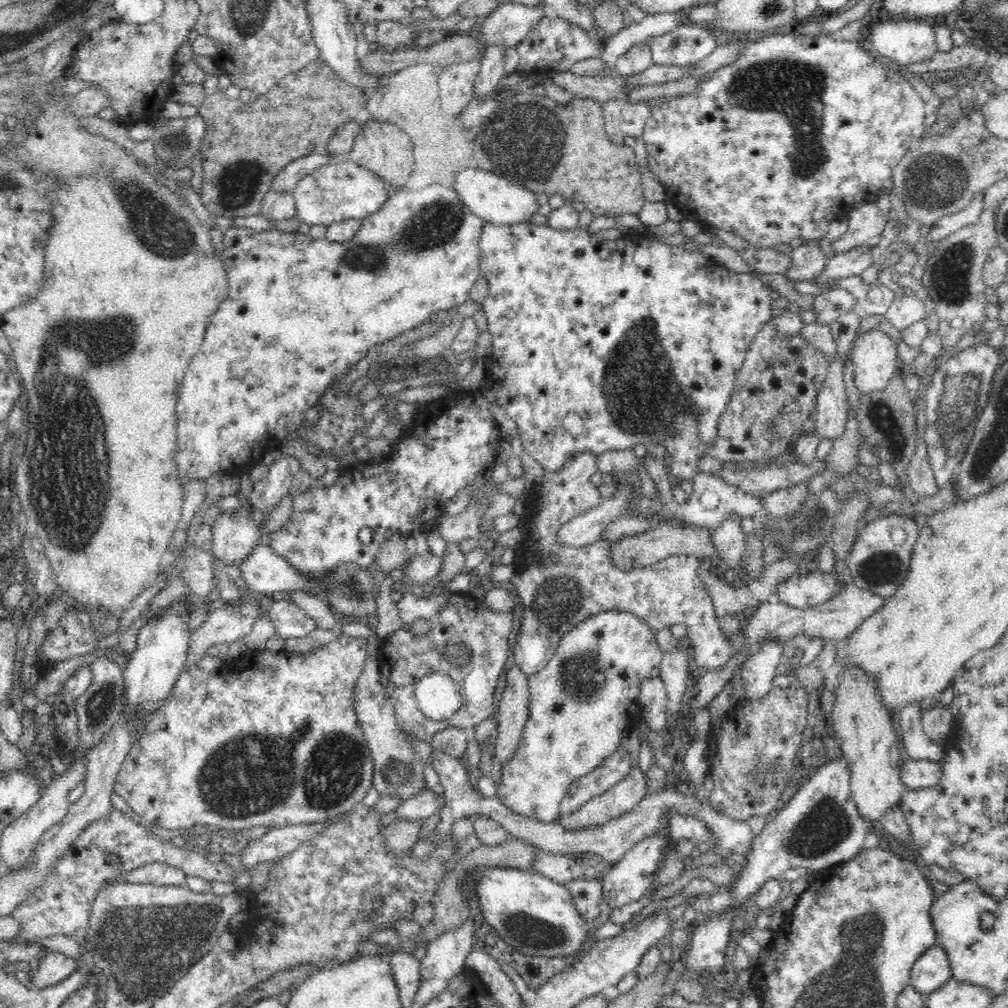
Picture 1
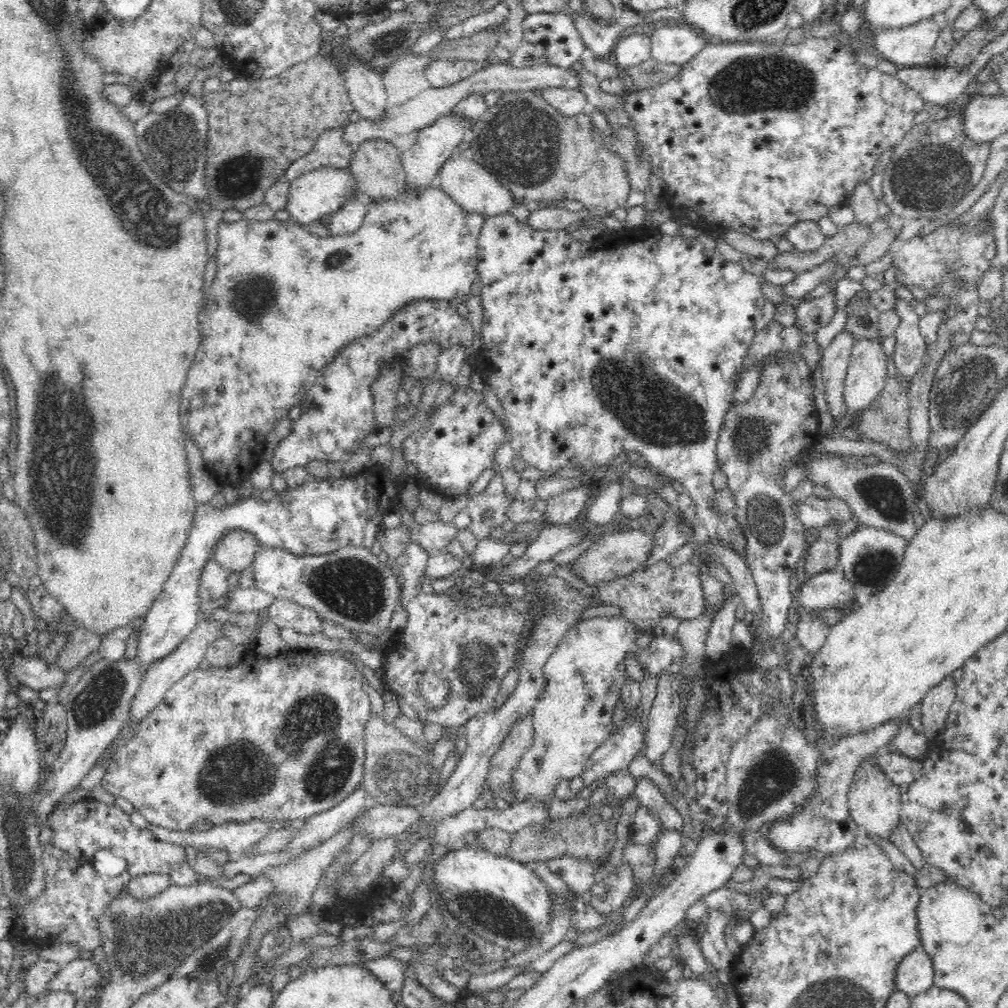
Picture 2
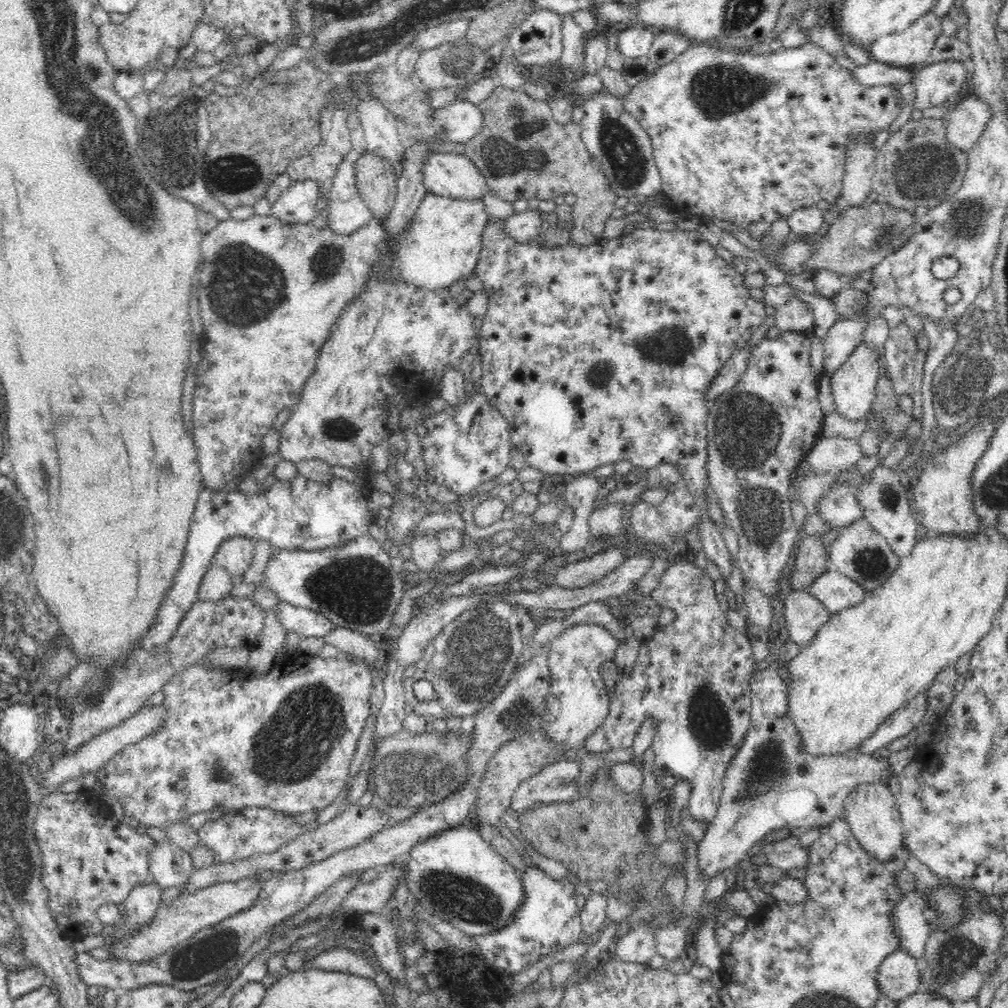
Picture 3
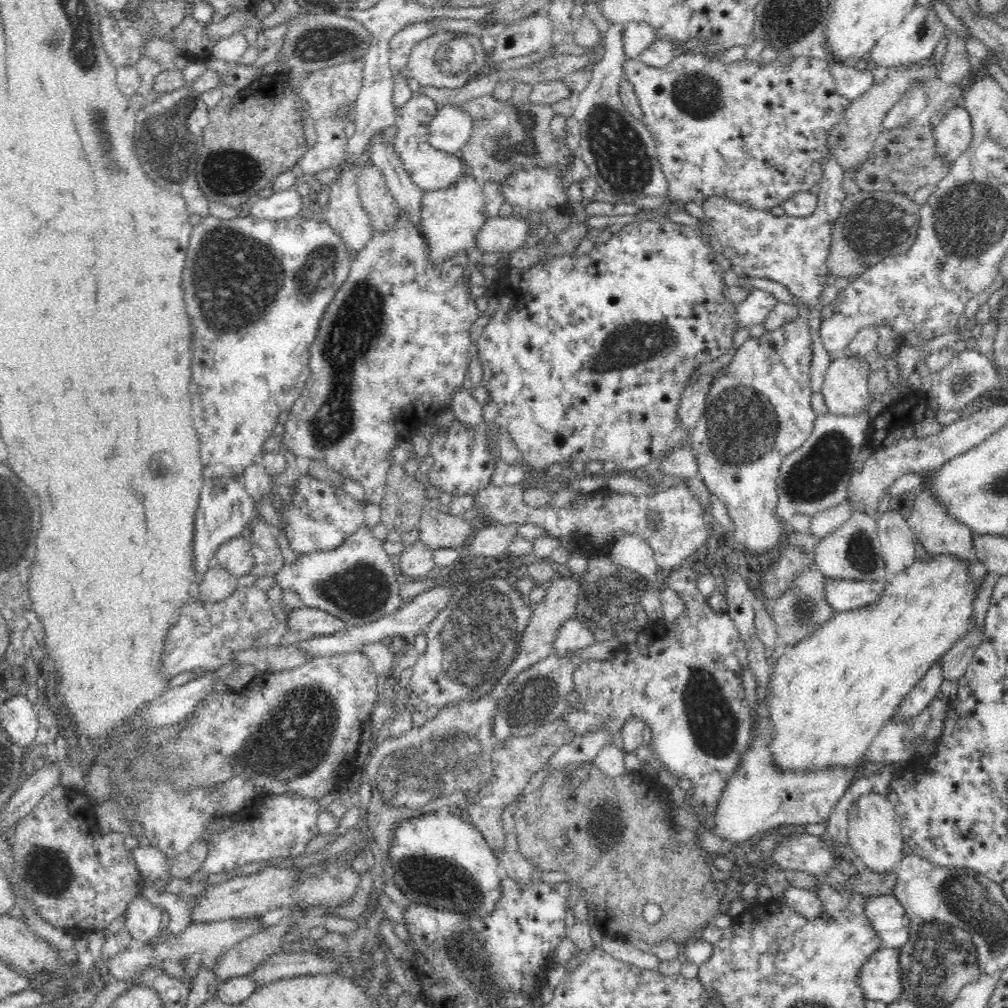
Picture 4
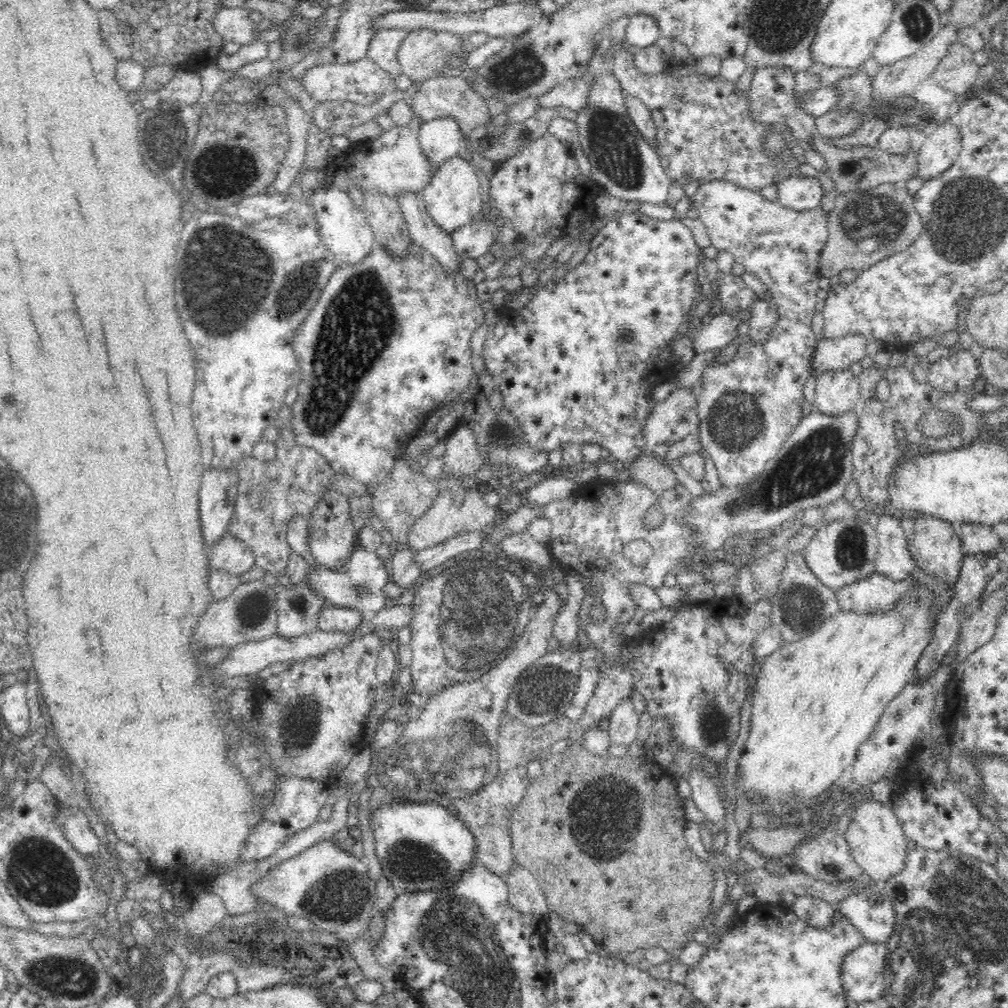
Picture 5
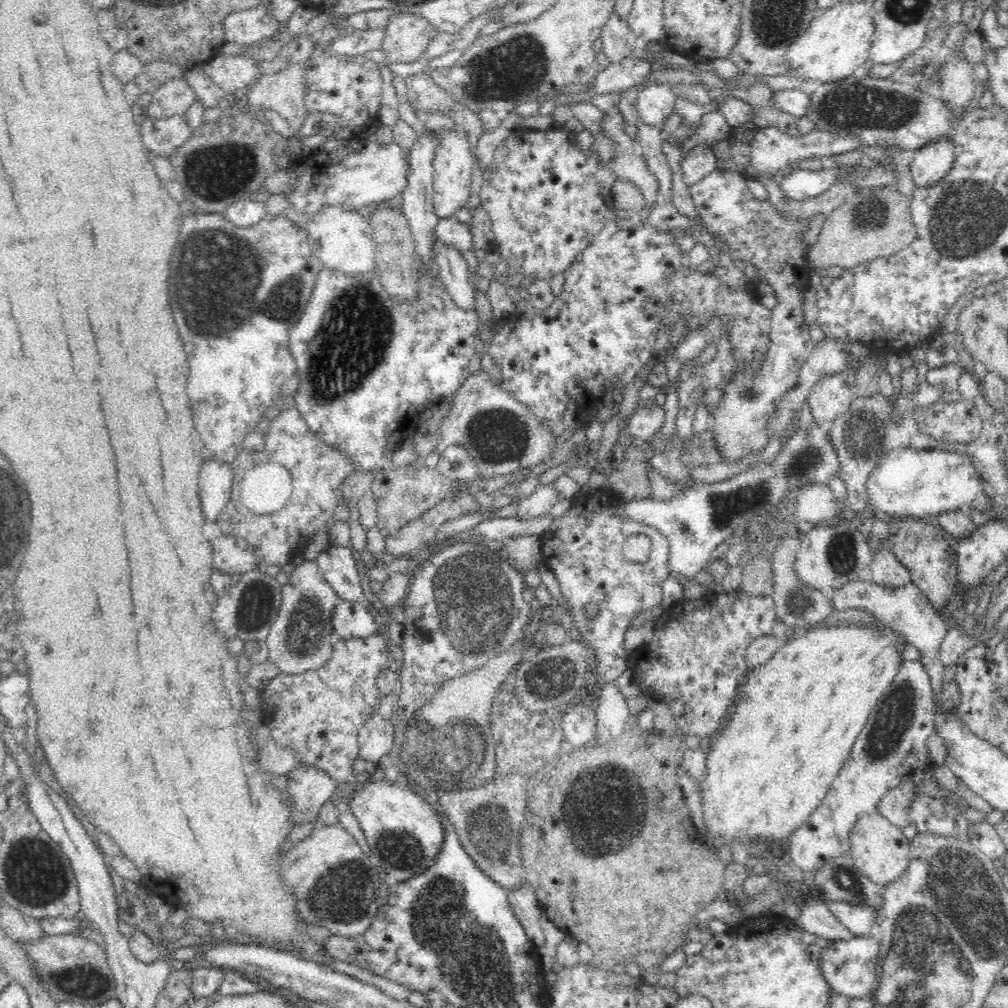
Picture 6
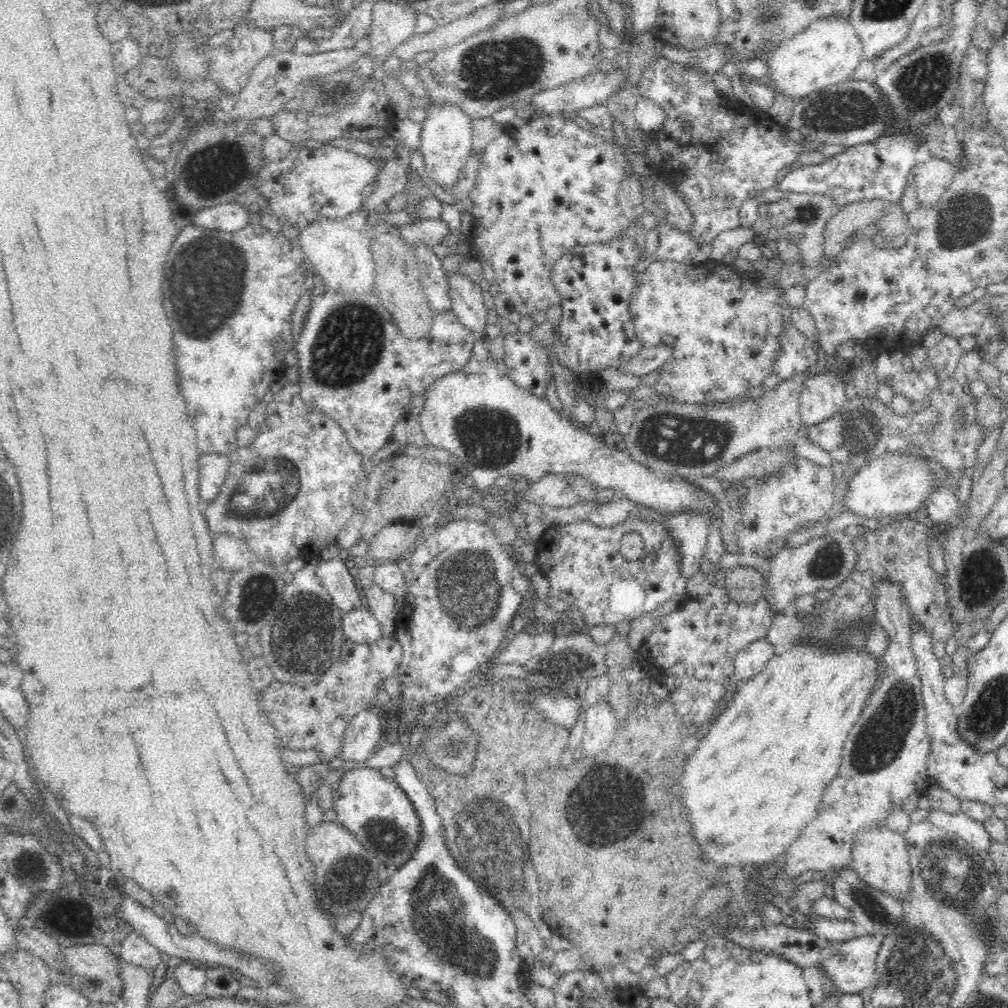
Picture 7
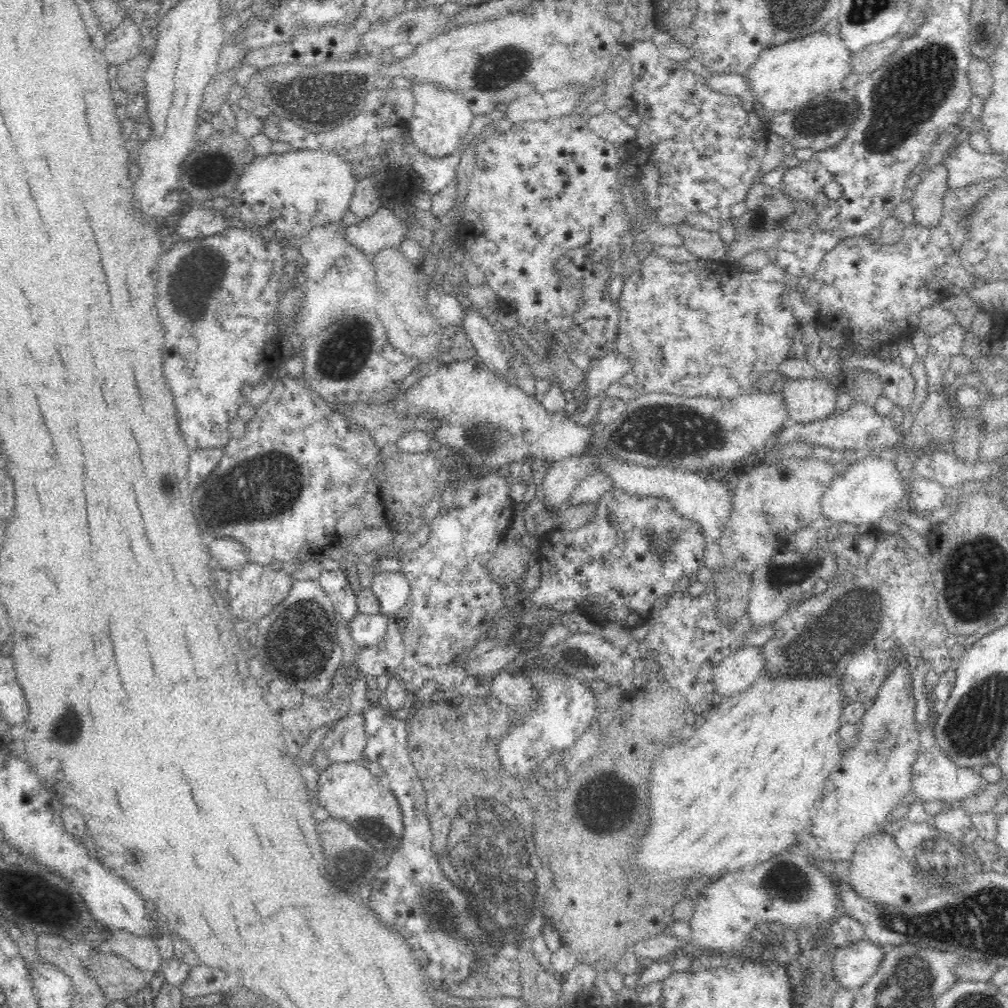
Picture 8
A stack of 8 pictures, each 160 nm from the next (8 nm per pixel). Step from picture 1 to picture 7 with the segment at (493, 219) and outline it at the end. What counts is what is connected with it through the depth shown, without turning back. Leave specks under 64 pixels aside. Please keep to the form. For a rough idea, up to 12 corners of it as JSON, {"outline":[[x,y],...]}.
{"outline":[[324,143],[268,161],[255,188],[282,225],[361,211],[382,168]]}

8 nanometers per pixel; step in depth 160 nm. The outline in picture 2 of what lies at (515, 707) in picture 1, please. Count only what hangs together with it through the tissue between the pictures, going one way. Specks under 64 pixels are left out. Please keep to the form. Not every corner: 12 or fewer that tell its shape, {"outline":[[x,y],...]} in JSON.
{"outline":[[528,714],[492,757],[487,780],[494,797],[512,784],[520,758],[532,746]]}

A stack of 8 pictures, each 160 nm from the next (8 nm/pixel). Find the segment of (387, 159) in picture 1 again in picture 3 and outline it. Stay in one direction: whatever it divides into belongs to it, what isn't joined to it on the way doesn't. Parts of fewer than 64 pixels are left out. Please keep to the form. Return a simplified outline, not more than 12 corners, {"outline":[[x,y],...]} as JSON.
{"outline":[[365,151],[356,162],[362,201],[380,220],[397,198],[393,164]]}

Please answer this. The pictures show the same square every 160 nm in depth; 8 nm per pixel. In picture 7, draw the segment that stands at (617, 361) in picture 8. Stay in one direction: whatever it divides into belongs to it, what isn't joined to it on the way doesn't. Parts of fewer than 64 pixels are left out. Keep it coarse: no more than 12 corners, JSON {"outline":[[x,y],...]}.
{"outline":[[644,346],[619,369],[643,375],[660,368],[672,347]]}

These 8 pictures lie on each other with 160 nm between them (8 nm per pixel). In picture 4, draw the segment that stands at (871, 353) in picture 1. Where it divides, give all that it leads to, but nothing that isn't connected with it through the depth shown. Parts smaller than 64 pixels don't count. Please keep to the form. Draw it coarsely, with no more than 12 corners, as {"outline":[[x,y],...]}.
{"outline":[[865,358],[832,359],[821,386],[830,413],[870,404]]}

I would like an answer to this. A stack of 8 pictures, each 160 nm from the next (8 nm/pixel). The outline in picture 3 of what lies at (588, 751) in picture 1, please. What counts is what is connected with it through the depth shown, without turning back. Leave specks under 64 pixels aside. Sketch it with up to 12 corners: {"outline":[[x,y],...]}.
{"outline":[[602,625],[564,628],[548,644],[546,735],[578,750],[605,721],[600,665],[619,642]]}

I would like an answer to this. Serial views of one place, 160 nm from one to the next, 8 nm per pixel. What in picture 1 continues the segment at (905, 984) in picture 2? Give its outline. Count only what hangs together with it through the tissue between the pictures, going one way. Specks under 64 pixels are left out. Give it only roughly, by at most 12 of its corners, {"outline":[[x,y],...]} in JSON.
{"outline":[[934,944],[912,965],[909,984],[930,994],[950,978],[948,955]]}

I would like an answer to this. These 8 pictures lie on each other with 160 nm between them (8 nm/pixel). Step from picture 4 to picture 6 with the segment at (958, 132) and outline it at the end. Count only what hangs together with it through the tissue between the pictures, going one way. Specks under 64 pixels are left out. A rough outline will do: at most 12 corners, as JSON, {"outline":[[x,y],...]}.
{"outline":[[945,137],[914,153],[910,176],[917,187],[942,182],[955,147]]}

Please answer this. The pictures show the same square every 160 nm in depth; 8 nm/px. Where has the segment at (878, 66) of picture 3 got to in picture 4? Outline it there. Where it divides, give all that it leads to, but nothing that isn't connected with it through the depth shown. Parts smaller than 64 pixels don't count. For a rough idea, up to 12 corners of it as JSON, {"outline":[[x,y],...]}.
{"outline":[[833,62],[836,93],[850,101],[875,84],[870,66]]}

